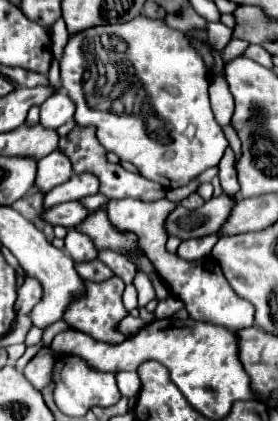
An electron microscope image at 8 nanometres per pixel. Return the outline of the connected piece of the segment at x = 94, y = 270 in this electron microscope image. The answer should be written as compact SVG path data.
M98 258L92 260L92 262L78 262L76 270L88 282L104 282L104 280L108 280L108 278L114 276L112 270L104 262L100 262Z

